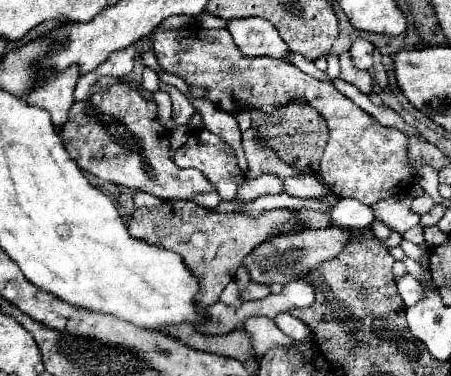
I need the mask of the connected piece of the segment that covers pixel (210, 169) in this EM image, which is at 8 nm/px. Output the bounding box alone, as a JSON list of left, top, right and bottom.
[173,130,245,200]

